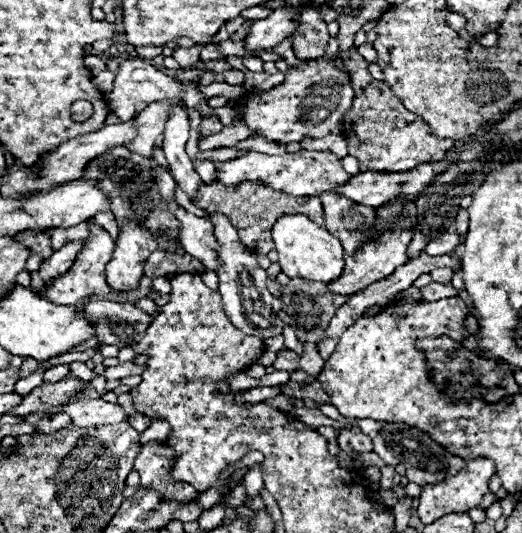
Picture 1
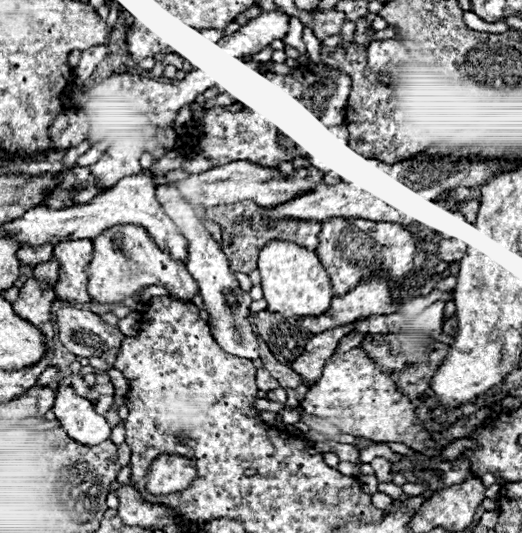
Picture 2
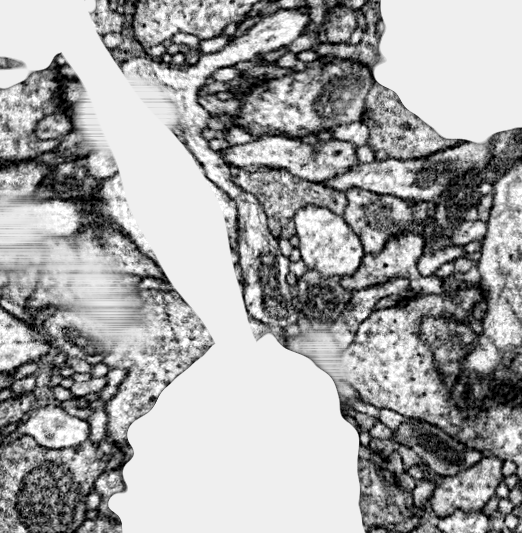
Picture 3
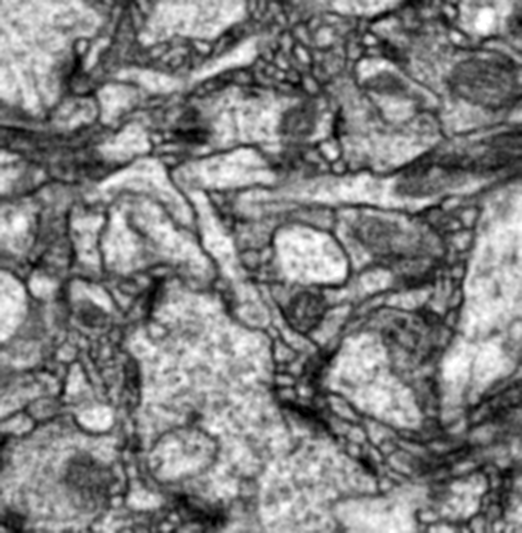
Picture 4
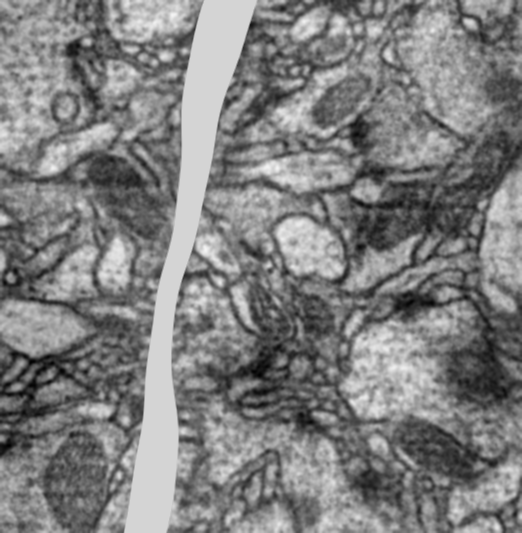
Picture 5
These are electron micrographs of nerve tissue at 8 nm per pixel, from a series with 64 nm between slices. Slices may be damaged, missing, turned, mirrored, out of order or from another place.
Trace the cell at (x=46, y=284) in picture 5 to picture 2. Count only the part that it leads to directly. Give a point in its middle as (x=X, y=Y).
(x=74, y=255)

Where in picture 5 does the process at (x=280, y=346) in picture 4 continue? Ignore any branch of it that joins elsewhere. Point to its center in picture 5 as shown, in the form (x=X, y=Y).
(x=301, y=368)

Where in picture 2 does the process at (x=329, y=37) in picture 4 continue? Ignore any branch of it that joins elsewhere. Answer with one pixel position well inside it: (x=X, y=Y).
(x=325, y=24)

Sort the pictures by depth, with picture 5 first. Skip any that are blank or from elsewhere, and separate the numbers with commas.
5, 1, 3, 2, 4

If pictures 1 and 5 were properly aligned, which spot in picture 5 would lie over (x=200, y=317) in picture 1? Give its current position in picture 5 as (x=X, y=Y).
(x=210, y=318)

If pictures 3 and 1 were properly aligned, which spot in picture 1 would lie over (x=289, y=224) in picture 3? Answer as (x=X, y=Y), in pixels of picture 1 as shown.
(x=266, y=236)

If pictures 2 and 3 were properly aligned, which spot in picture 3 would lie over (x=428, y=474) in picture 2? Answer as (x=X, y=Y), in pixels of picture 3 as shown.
(x=448, y=457)

